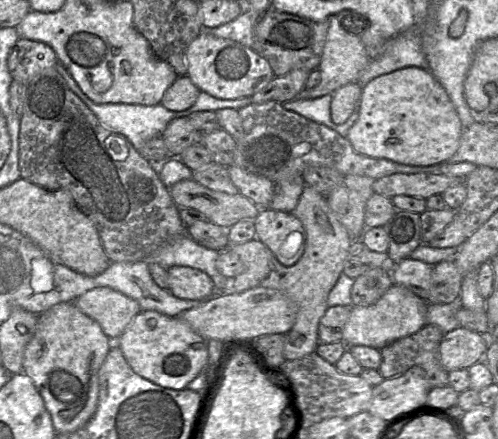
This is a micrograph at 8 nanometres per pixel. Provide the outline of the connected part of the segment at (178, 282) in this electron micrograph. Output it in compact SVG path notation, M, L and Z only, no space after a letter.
M172 266L168 272L168 291L180 299L204 301L215 295L211 277L190 266Z

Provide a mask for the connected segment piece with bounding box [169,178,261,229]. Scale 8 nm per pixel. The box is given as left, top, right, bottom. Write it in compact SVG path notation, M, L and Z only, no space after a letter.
M192 178L176 182L169 188L169 192L179 208L194 208L204 214L210 222L225 229L229 229L243 219L254 220L261 209L241 193L231 195L215 191L199 184Z

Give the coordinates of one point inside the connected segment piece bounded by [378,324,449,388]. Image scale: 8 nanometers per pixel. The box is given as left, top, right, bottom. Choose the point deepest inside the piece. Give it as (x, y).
(422, 349)

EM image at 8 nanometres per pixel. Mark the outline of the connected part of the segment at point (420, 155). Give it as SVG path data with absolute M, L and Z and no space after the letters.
M401 68L361 86L359 116L346 137L356 152L409 166L443 164L456 153L463 125L448 93L429 69Z

